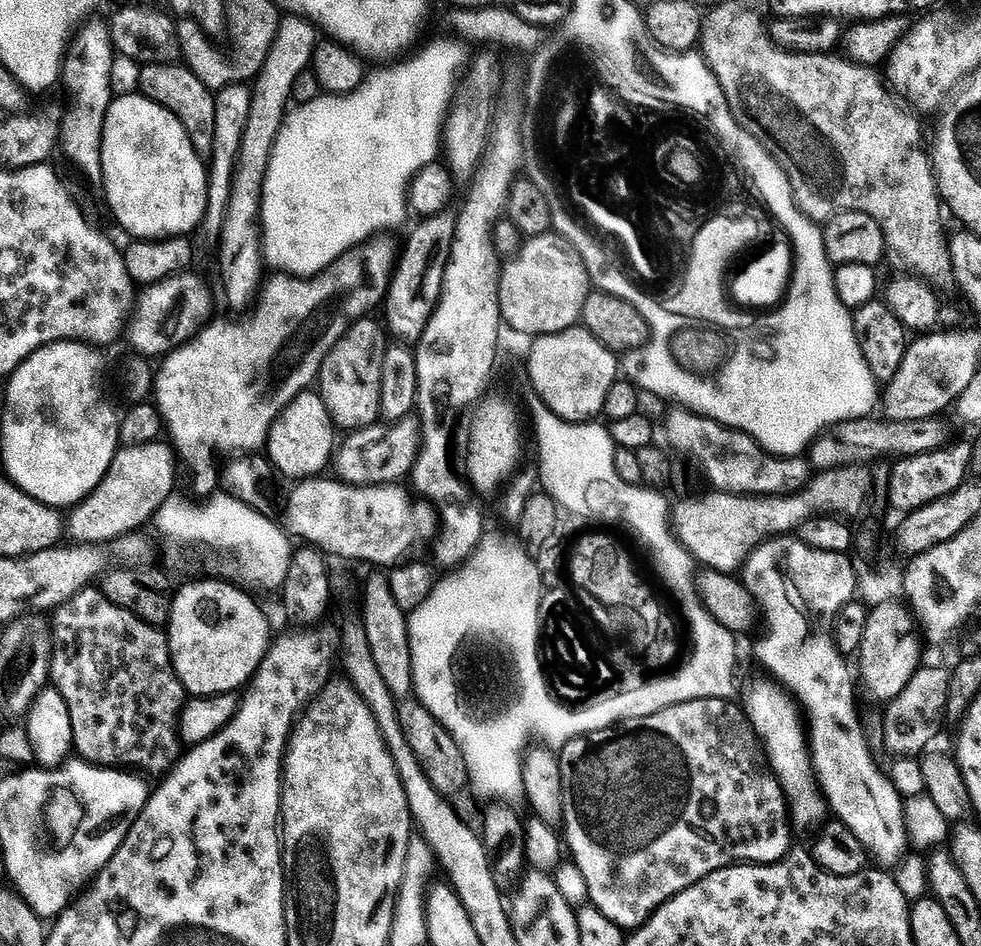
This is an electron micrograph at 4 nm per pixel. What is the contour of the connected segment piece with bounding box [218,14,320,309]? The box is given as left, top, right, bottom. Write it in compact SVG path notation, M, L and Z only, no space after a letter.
M285 15L281 19L278 38L275 39L270 54L258 68L260 77L256 80L256 88L254 87L252 107L248 109L250 118L240 147L240 161L232 183L230 206L224 219L224 231L218 236L220 272L224 275L224 292L228 295L228 304L232 308L247 309L257 297L262 284L260 271L266 268L266 264L262 259L262 232L258 221L260 201L264 198L264 179L272 160L272 147L290 108L294 82L298 82L298 74L309 71L315 59L320 42L318 34L320 32L314 22L302 16Z

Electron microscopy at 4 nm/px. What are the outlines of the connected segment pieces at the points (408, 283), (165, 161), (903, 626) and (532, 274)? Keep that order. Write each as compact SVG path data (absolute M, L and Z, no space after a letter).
M445 210L437 216L421 219L419 223L400 256L396 273L391 273L386 297L388 324L400 335L397 337L408 342L419 341L440 301L444 277L450 272L458 216L455 211L452 213L452 210Z
M142 94L135 95L117 95L113 99L112 105L108 107L108 113L106 114L104 133L102 134L102 174L104 175L102 187L104 187L105 194L108 195L108 208L116 215L117 222L129 232L129 237L137 240L162 240L173 236L187 237L192 234L188 232L194 231L195 228L199 229L204 223L204 211L208 209L209 169L202 157L194 150L182 122L178 122L178 118L174 118L174 114L170 114L168 108L163 108L161 104L155 104L153 100L148 100Z
M882 602L875 608L866 624L860 644L858 684L861 693L865 693L867 698L874 702L891 703L902 694L902 690L909 685L910 679L921 667L921 641L907 634L912 622L907 615L905 616L902 616L902 610L898 605Z
M557 234L533 236L521 243L519 252L503 265L500 272L500 315L507 327L509 324L514 331L521 332L527 338L558 334L581 323L582 306L586 306L589 291L586 266L567 240Z

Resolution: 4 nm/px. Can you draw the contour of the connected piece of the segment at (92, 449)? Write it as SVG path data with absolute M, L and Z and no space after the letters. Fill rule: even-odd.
M79 342L47 344L17 366L7 381L6 474L17 488L49 508L64 510L85 500L102 483L121 447L122 416L108 397L100 352L91 344Z

